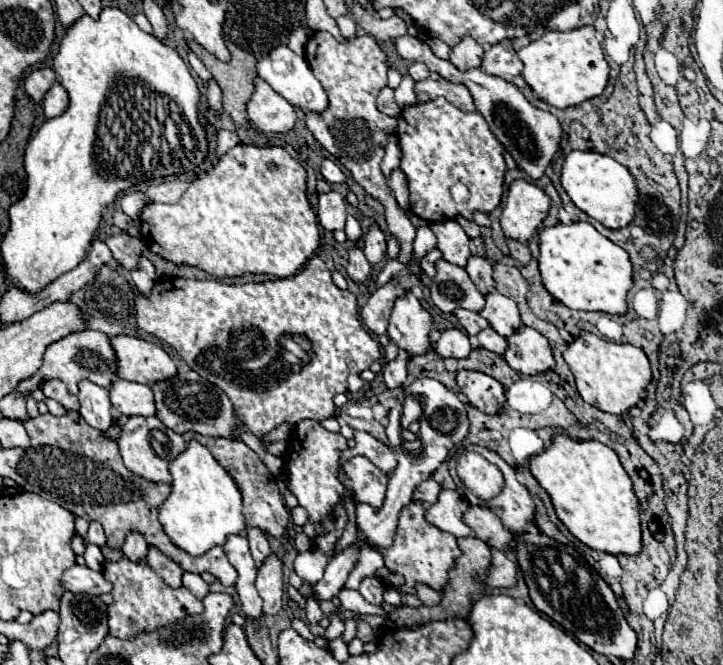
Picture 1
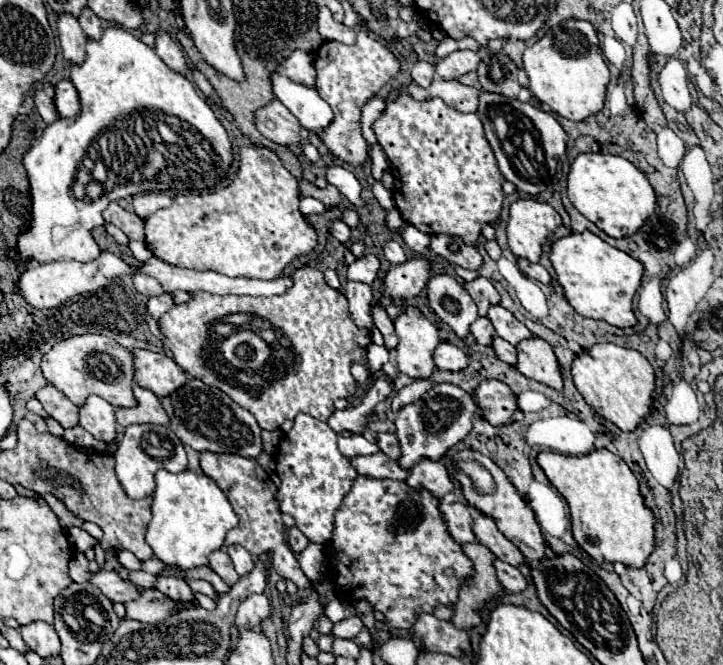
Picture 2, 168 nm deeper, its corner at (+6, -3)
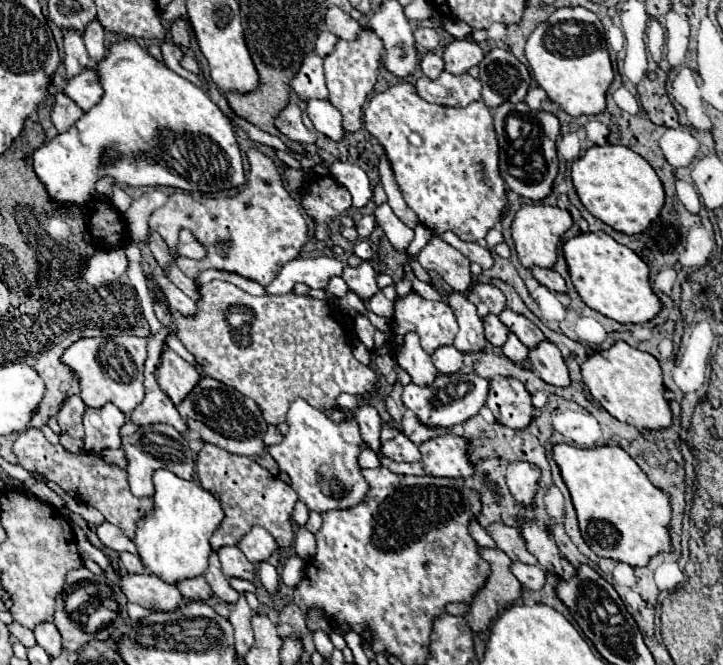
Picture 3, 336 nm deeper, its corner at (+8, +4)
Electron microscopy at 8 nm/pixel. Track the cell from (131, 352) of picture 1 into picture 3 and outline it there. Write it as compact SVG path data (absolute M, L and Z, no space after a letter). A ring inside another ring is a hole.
M164 348L154 376L160 388L170 396L174 404L180 404L186 398L186 394L194 388L194 384L200 380L198 370L170 348Z

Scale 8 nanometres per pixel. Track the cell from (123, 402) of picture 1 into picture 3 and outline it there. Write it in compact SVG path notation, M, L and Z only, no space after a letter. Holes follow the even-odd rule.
M154 336L148 344L148 358L146 366L144 366L144 388L146 388L146 398L144 402L134 408L134 412L128 414L128 420L136 426L146 426L146 424L154 424L154 422L166 422L172 424L178 432L186 432L186 424L180 418L176 406L172 404L172 400L160 390L156 378L154 378L154 368L158 364L156 356L160 356L162 350L162 340L158 340L158 336Z

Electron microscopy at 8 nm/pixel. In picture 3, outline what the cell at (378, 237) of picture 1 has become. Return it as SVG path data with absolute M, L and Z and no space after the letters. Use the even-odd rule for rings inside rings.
M362 262L360 266L346 266L344 268L344 274L342 274L344 282L348 284L348 288L352 292L356 292L362 300L368 300L372 298L376 292L378 292L378 286L376 286L376 272L374 268L370 266L370 262Z

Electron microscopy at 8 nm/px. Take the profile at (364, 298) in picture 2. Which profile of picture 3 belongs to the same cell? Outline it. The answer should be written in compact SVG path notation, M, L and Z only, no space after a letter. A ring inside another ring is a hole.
M354 314L354 316L352 316L352 322L354 322L354 332L356 332L356 336L366 344L368 350L374 350L374 332L376 332L376 328L374 328L372 322L368 320L368 316Z

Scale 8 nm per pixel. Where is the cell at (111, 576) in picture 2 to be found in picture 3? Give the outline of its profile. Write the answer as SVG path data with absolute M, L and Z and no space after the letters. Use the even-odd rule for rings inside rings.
M124 574L120 576L118 586L126 594L128 602L140 604L148 610L176 610L184 598L176 586L158 580L158 576L150 574Z

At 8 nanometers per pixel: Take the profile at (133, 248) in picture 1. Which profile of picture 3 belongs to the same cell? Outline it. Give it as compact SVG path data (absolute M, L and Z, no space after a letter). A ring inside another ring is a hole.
M160 272L156 276L152 276L152 282L162 288L164 296L168 298L168 304L172 310L182 312L184 316L194 316L196 314L196 302L192 298L188 298L178 286L174 286L166 276L160 276Z

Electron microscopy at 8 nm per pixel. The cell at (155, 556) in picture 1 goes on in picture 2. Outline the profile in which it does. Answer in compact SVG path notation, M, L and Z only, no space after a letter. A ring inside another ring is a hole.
M160 577L156 589L174 601L186 601L186 603L194 601L194 591L188 587L186 581L176 577Z

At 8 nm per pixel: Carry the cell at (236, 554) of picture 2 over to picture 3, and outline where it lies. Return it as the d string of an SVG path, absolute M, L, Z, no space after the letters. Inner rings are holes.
M260 526L252 528L236 546L240 548L240 552L242 552L252 564L262 562L262 560L268 560L270 554L278 548L276 540L274 540L264 528L260 528Z

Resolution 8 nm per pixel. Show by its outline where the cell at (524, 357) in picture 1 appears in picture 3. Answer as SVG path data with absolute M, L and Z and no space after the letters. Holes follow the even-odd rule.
M542 340L542 344L538 344L538 348L530 348L528 362L530 362L532 370L544 382L548 382L552 386L568 386L570 384L568 368L564 364L564 358L552 342Z

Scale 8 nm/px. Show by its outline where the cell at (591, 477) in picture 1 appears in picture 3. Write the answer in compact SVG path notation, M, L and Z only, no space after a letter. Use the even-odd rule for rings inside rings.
M556 444L552 458L570 490L582 538L596 556L626 562L636 568L646 566L658 552L672 550L668 538L672 512L668 496L646 478L640 466L620 446L576 448Z

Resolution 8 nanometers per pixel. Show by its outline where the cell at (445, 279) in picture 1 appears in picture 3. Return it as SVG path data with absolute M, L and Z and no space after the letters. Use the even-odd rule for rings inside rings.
M448 292L446 304L452 308L456 320L458 320L458 334L454 340L454 346L460 352L480 352L486 346L486 338L482 334L482 320L476 314L476 308L462 292Z

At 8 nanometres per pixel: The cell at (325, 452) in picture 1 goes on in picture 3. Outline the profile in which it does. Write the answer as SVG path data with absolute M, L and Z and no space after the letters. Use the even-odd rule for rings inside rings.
M302 398L292 402L286 422L288 422L288 434L284 436L284 440L280 444L268 446L268 452L278 462L280 470L284 470L290 476L290 480L292 480L290 486L296 490L298 500L302 500L310 512L318 512L318 514L330 512L336 508L350 508L350 506L358 504L364 498L364 494L368 492L368 484L362 478L360 466L358 466L358 454L360 454L362 438L360 438L356 422L352 418L348 418L342 424L334 424L324 416L322 410L312 408Z

